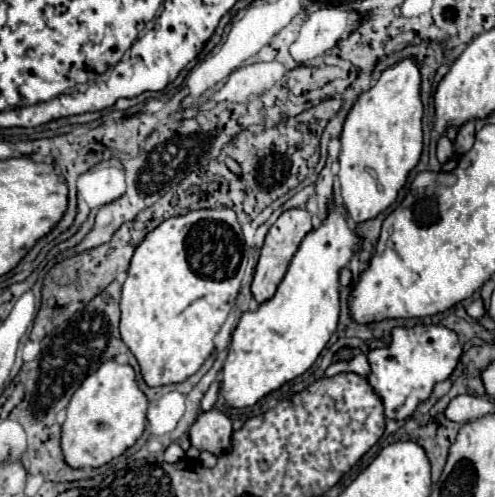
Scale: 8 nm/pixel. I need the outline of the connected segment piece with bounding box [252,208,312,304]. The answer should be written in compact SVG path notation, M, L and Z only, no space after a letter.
M292 208L292 210L284 212L274 222L274 226L268 230L264 246L262 246L260 260L258 260L258 266L256 266L256 272L254 272L254 282L252 282L252 294L254 294L254 300L258 304L268 302L276 294L278 284L282 282L282 278L284 278L284 274L286 274L288 266L290 266L292 256L296 254L300 242L304 240L304 236L308 232L312 232L312 216L304 208Z

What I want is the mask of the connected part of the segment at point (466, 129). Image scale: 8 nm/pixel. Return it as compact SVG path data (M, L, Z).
M468 122L464 124L460 130L458 130L458 138L456 138L456 150L458 154L466 154L472 146L474 146L474 122Z

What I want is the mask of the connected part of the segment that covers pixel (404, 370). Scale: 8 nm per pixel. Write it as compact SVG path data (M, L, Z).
M446 326L394 328L392 344L388 348L368 352L372 366L372 376L368 376L368 380L384 402L386 418L408 418L416 410L416 406L430 396L434 384L446 380L454 372L460 356L462 346L458 342L458 336Z

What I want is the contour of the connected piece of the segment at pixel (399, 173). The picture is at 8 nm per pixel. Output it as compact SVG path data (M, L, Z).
M412 58L398 62L388 68L380 80L364 92L350 114L346 116L344 130L340 136L340 190L344 206L354 222L366 222L382 214L390 204L396 202L398 192L406 186L408 174L416 168L423 149L422 130L423 104L420 102L420 72Z

